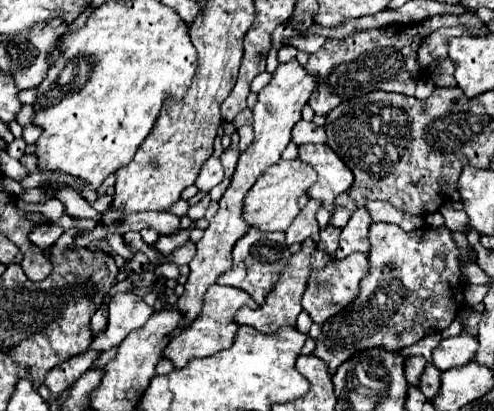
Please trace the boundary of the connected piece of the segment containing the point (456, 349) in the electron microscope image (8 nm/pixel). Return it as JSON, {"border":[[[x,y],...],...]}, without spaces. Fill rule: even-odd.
{"border":[[[469,333],[449,337],[449,339],[443,339],[439,347],[433,349],[433,365],[439,371],[461,367],[473,359],[475,351],[477,351],[477,337]]]}

